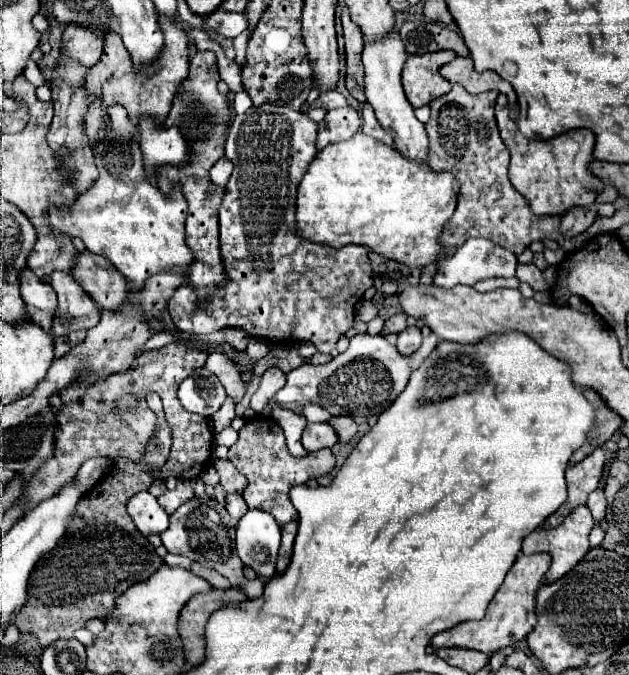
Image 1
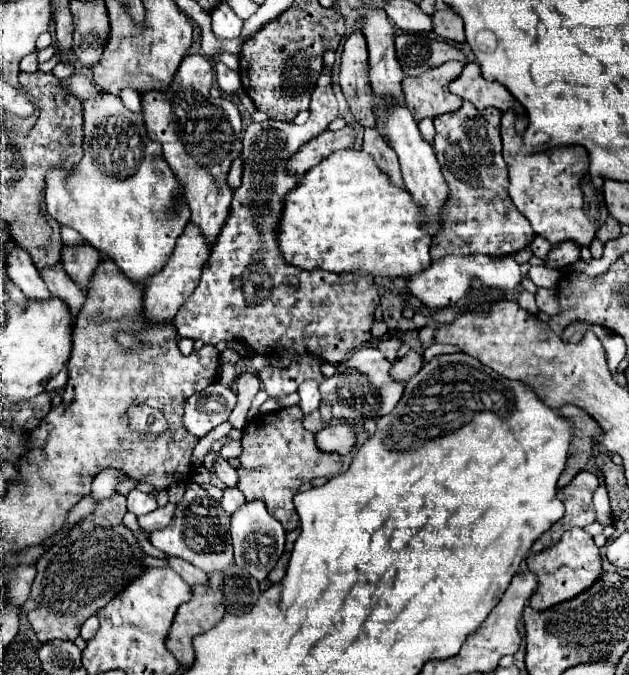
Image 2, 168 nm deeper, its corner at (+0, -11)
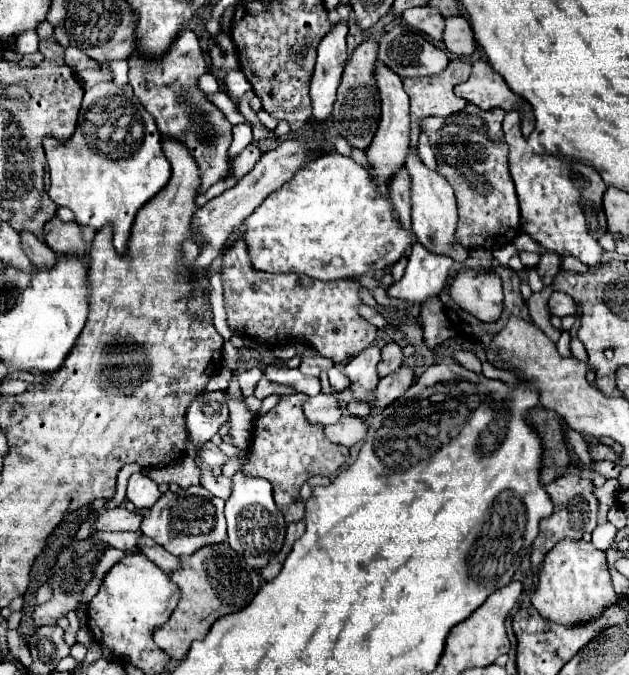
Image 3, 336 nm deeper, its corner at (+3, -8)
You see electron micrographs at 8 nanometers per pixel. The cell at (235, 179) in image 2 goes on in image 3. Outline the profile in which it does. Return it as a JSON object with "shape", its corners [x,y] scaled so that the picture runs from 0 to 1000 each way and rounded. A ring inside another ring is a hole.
{"shape":[[[394,216],[388,219],[375,234],[372,234],[372,243],[369,243],[369,261],[375,267],[382,267],[385,261],[391,261],[397,255],[397,249],[404,249],[404,243],[413,237],[417,225],[407,219],[407,216]]]}

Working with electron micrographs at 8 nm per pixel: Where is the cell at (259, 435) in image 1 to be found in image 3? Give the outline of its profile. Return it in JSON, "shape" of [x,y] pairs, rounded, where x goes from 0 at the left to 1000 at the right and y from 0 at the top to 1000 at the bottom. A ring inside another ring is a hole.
{"shape":[[[486,584],[448,587],[439,604],[404,622],[401,658],[394,670],[394,684],[388,690],[391,705],[423,708],[432,717],[436,744],[458,773],[474,773],[483,764],[483,741],[477,738],[477,720],[493,705],[531,702],[553,681],[553,664],[521,655],[512,640],[515,634],[509,628],[493,628],[483,619],[480,599],[486,593]]]}

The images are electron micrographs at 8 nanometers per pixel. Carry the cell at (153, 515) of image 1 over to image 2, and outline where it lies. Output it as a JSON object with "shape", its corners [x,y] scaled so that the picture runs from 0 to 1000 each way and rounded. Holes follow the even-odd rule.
{"shape":[[[211,724],[202,733],[202,754],[218,760],[218,763],[221,760],[240,760],[250,754],[250,742],[243,733],[234,733],[234,730],[224,730],[221,724]]]}

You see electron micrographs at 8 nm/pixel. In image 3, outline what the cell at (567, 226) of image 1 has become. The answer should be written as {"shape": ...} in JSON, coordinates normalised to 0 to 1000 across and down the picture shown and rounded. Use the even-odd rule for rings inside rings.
{"shape":[[[868,370],[862,379],[859,379],[859,388],[855,388],[855,406],[862,412],[865,421],[878,421],[887,400],[890,400],[890,391],[893,391],[893,379],[887,373],[874,373]]]}

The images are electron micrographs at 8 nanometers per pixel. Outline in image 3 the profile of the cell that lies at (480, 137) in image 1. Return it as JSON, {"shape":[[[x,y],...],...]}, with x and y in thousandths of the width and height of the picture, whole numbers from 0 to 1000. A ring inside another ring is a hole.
{"shape":[[[741,154],[738,163],[722,166],[715,172],[696,172],[696,175],[677,175],[671,181],[671,193],[680,199],[684,213],[693,228],[693,255],[706,261],[722,284],[728,299],[728,338],[725,338],[725,361],[738,367],[769,367],[769,370],[792,370],[811,359],[827,344],[827,308],[820,296],[817,270],[808,255],[808,219],[798,201],[798,175],[801,163],[782,160],[766,163],[754,154]]]}

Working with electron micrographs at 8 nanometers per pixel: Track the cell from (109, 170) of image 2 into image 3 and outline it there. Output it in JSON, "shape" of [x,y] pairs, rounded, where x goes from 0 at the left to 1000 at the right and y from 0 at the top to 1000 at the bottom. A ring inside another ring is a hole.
{"shape":[[[162,121],[162,124],[153,124],[146,130],[140,130],[134,136],[134,151],[130,151],[130,160],[127,160],[127,172],[124,172],[124,187],[121,187],[121,196],[111,207],[105,210],[92,210],[86,204],[73,204],[70,207],[70,225],[73,225],[73,237],[76,237],[76,252],[79,252],[79,281],[76,281],[76,290],[79,296],[89,302],[89,305],[102,305],[102,308],[111,308],[118,314],[118,326],[121,332],[127,335],[143,335],[149,341],[159,341],[165,338],[169,332],[178,335],[178,344],[181,344],[181,367],[184,373],[194,379],[203,367],[203,356],[207,356],[207,341],[210,341],[210,332],[213,332],[213,320],[216,314],[238,296],[245,293],[261,276],[264,270],[270,267],[270,240],[264,237],[261,225],[258,225],[258,201],[245,184],[245,178],[238,178],[238,169],[232,166],[232,160],[226,160],[223,148],[213,142],[210,130],[200,127],[200,130],[188,130],[184,124],[178,121]]]}

